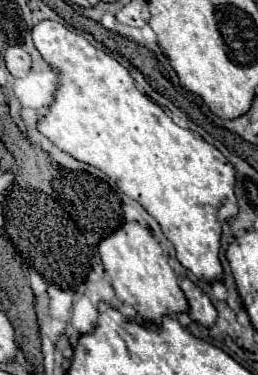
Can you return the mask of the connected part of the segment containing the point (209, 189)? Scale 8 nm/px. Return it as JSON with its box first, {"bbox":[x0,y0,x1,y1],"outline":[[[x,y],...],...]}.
{"bbox":[31,20,235,282],"outline":[[[43,20],[35,24],[31,34],[35,48],[59,74],[53,104],[49,106],[47,114],[37,122],[37,130],[73,158],[103,170],[119,184],[119,188],[127,196],[137,200],[161,224],[165,238],[175,246],[177,260],[187,270],[207,282],[221,280],[223,270],[219,262],[219,208],[227,206],[227,202],[233,200],[235,182],[235,170],[227,162],[227,158],[195,132],[177,126],[163,112],[161,106],[151,102],[135,88],[133,76],[123,64],[119,64],[103,50],[95,48],[85,36],[69,32],[63,24],[53,20]]]}

